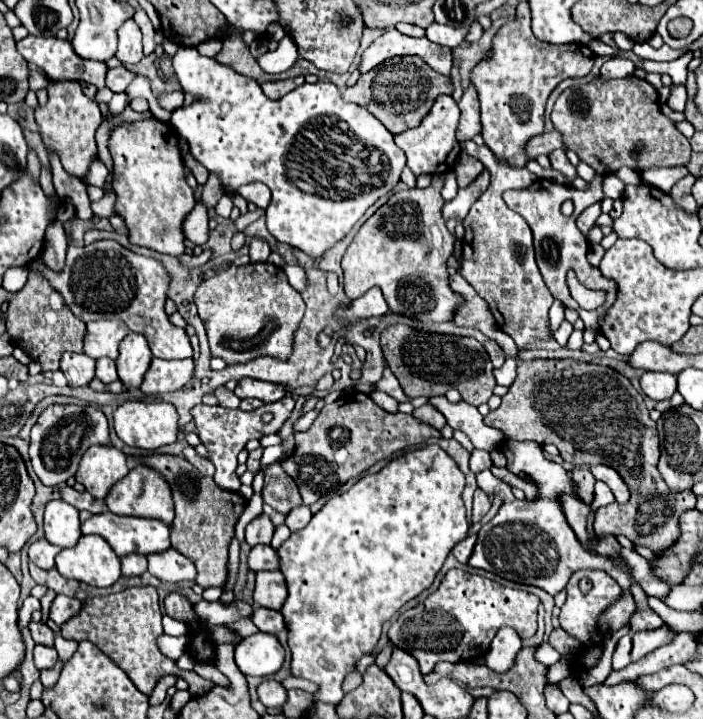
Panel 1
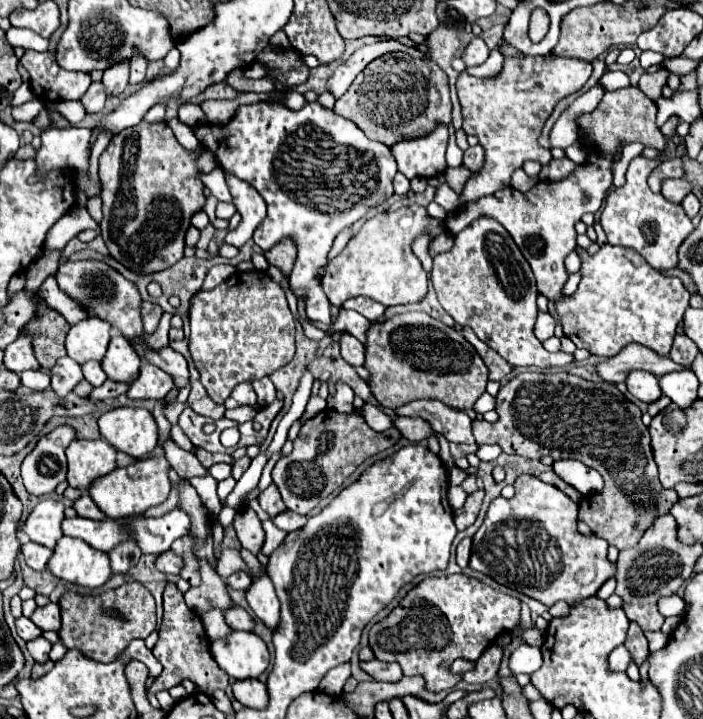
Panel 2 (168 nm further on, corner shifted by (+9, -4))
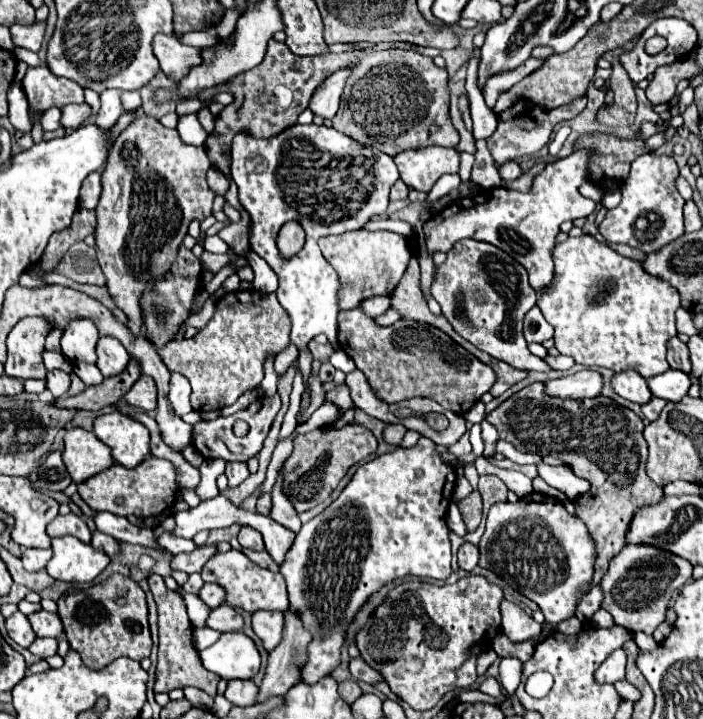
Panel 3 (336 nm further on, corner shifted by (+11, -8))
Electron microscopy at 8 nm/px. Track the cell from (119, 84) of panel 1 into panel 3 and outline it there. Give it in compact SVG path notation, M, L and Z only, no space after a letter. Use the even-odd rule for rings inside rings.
M82 103L82 105L66 105L62 109L60 125L64 129L78 129L88 121L88 117L90 117L90 107L86 103Z

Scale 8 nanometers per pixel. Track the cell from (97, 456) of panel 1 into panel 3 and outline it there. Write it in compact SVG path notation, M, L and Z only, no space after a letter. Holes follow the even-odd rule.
M74 427L66 433L64 447L66 449L62 453L62 459L74 483L82 483L114 463L110 449L100 443L94 433L80 427Z

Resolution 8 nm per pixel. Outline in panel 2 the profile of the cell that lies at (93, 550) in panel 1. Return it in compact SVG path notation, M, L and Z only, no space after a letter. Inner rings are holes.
M62 537L62 541L58 541L48 569L52 575L88 589L102 587L112 575L108 555L90 549L90 545L74 537Z

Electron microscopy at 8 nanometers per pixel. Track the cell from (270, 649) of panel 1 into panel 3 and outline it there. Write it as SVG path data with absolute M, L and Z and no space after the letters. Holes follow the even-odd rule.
M242 631L222 633L208 649L200 651L202 665L222 679L252 679L260 669L260 655L254 641Z

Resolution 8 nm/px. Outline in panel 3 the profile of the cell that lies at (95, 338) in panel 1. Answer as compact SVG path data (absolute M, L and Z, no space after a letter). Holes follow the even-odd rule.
M76 319L68 323L62 331L62 353L68 357L70 363L84 361L84 363L96 363L96 341L98 341L98 329L88 319Z

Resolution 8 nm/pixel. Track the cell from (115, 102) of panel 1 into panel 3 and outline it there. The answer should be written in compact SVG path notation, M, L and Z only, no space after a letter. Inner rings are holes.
M94 171L86 177L86 181L82 183L82 191L80 191L80 207L86 209L94 209L100 197L100 175Z

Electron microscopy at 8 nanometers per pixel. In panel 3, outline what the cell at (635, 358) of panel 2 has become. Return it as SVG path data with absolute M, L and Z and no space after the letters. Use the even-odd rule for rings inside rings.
M582 369L574 375L546 381L544 393L550 397L560 397L560 399L586 399L586 397L596 397L600 395L602 389L602 377L598 371L592 369Z

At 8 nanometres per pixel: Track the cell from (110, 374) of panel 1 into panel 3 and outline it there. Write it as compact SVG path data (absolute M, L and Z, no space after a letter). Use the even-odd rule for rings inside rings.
M76 363L74 365L74 373L86 383L86 385L98 385L102 383L102 373L98 371L96 365L90 365L90 363Z

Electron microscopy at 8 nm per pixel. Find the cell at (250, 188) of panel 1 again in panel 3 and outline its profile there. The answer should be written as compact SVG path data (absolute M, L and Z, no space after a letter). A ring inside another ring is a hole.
M218 235L207 236L204 239L204 249L215 254L224 254L229 251L228 245Z

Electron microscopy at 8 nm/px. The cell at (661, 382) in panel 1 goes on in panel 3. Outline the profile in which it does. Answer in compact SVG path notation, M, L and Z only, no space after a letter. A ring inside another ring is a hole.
M620 371L614 373L612 377L612 389L614 393L618 393L620 397L644 405L652 399L652 393L648 389L648 383L644 377L640 377L636 371Z

